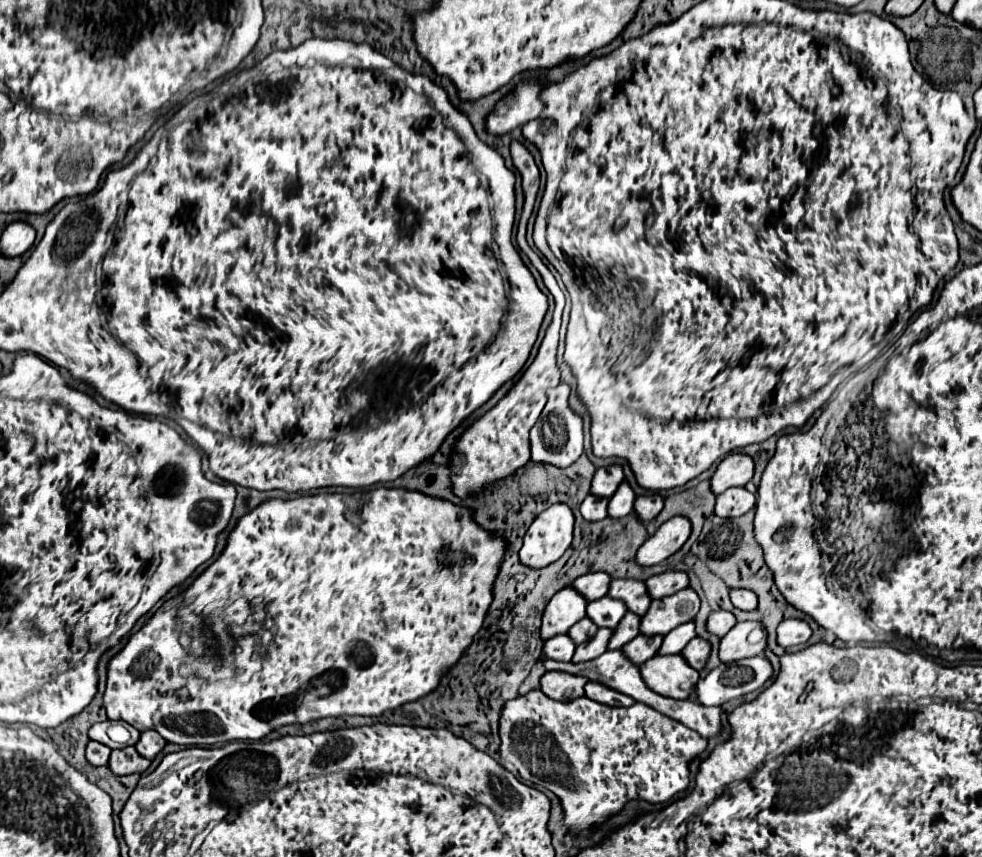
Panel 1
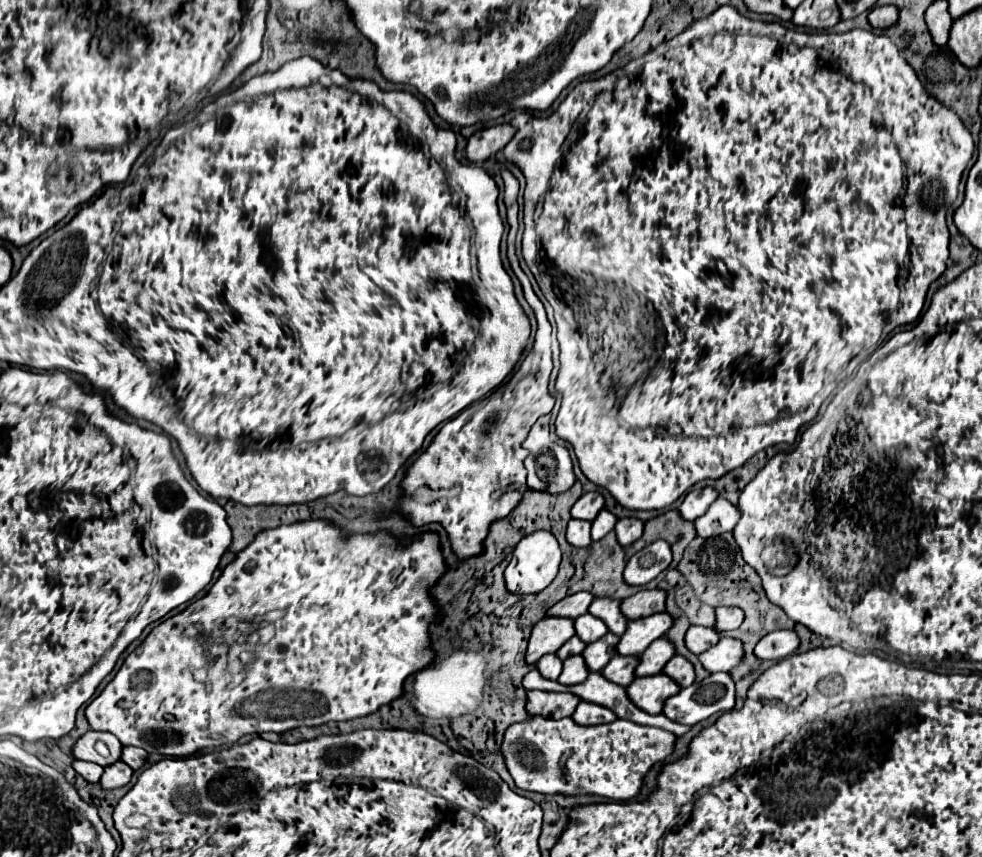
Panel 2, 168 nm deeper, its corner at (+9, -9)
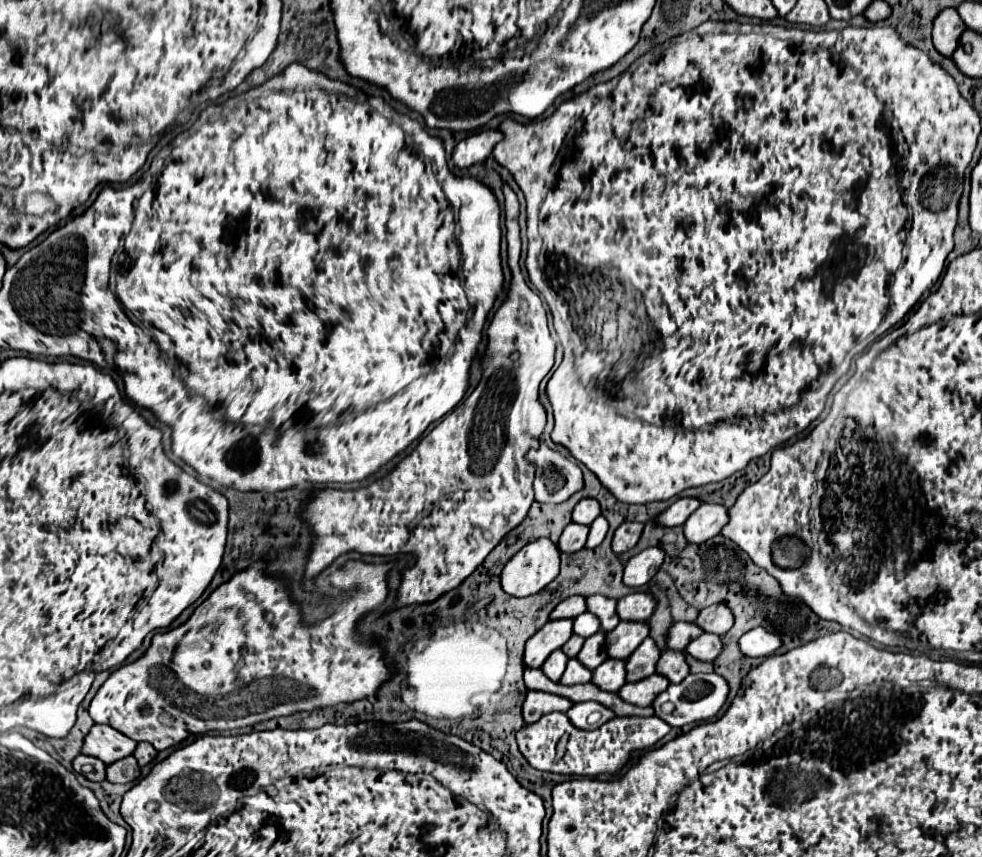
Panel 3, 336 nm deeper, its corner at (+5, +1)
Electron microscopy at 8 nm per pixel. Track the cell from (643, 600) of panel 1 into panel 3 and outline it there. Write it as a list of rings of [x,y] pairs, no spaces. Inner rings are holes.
[[[589,596],[589,598],[585,598],[585,604],[587,604],[587,612],[591,612],[593,616],[599,618],[603,632],[609,632],[619,624],[619,618],[617,618],[617,612],[615,612],[617,602],[613,598]]]

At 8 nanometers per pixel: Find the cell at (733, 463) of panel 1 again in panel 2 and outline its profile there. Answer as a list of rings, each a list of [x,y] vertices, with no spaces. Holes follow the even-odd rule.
[[[705,486],[705,488],[699,488],[699,490],[691,490],[685,496],[683,504],[679,506],[679,512],[681,512],[681,516],[685,520],[695,520],[695,518],[703,516],[709,510],[709,506],[717,500],[717,496],[719,496],[717,494],[717,488],[713,488],[713,486]]]

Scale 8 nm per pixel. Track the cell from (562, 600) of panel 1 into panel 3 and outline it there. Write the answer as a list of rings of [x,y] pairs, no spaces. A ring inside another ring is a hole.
[[[549,620],[525,644],[525,668],[541,668],[553,650],[559,650],[571,636],[573,620]]]

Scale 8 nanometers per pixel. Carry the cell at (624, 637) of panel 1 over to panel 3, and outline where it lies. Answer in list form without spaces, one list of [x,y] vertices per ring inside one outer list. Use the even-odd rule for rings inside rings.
[[[597,632],[593,636],[589,636],[581,648],[581,652],[577,654],[577,660],[589,668],[589,670],[595,670],[599,664],[605,662],[607,654],[605,654],[605,648],[603,648],[603,640],[605,640],[605,634],[603,632]]]

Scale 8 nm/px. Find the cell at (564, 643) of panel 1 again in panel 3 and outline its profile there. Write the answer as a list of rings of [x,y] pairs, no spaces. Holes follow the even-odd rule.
[[[557,650],[557,652],[553,652],[553,654],[545,660],[545,664],[541,666],[541,670],[545,672],[545,676],[547,676],[549,680],[559,682],[561,676],[563,676],[563,672],[565,672],[567,660],[569,660],[569,658],[567,658],[561,650]]]

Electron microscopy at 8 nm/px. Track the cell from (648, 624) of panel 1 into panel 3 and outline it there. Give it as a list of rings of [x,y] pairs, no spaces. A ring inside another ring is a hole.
[[[619,622],[615,630],[605,634],[605,652],[609,658],[627,660],[647,636],[649,628],[645,622]]]

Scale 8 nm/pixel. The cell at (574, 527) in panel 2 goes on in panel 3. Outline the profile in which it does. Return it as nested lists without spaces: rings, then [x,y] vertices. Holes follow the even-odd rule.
[[[569,524],[565,528],[565,532],[561,534],[559,542],[557,542],[557,548],[565,554],[573,554],[577,550],[581,550],[585,546],[585,540],[587,540],[587,532],[589,532],[589,526],[583,526],[583,524]]]

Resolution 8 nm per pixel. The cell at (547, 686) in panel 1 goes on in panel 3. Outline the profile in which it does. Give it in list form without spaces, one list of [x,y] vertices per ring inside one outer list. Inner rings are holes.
[[[531,690],[531,692],[527,692],[527,698],[523,702],[523,720],[525,720],[525,724],[533,724],[549,712],[567,712],[571,706],[573,704],[567,698]]]

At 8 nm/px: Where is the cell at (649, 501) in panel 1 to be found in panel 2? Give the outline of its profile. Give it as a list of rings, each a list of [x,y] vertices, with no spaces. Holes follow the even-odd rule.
[[[619,518],[615,524],[615,532],[617,532],[617,540],[623,546],[633,544],[637,538],[641,538],[643,534],[643,520],[639,518]]]

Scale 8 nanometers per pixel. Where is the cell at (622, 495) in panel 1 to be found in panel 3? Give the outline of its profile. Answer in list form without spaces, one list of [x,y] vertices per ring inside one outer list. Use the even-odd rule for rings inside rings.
[[[599,516],[591,524],[591,530],[589,530],[589,538],[587,538],[585,548],[597,548],[601,544],[601,540],[605,538],[605,534],[607,534],[607,520],[603,516]]]

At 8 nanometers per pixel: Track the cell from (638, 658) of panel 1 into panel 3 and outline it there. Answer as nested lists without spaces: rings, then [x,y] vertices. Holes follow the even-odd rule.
[[[607,658],[599,668],[593,670],[591,684],[607,692],[617,692],[625,684],[625,662]]]

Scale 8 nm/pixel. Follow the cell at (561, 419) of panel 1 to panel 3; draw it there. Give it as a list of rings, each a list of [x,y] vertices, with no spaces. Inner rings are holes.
[[[541,442],[539,450],[531,450],[527,460],[535,462],[535,500],[541,504],[561,504],[575,492],[583,490],[581,468],[559,452]]]

